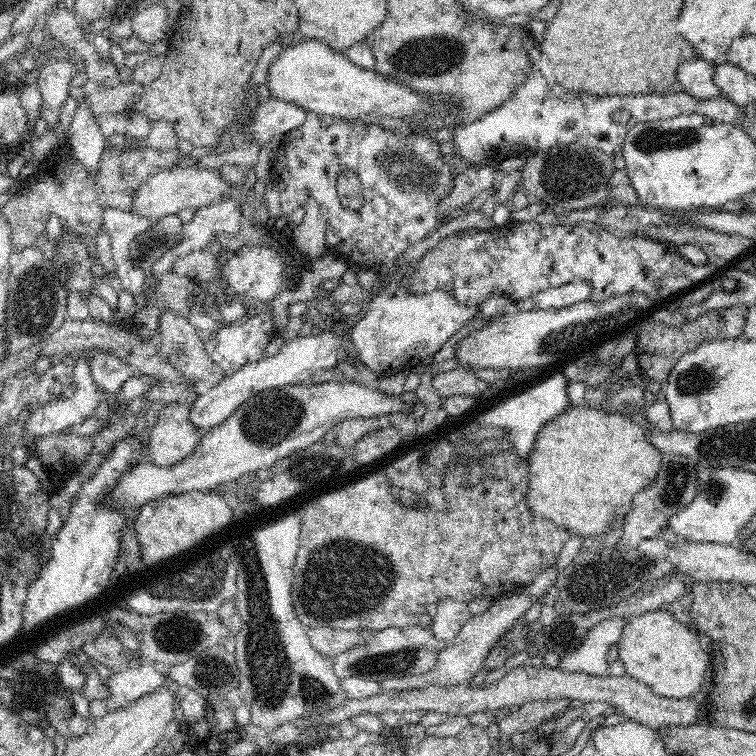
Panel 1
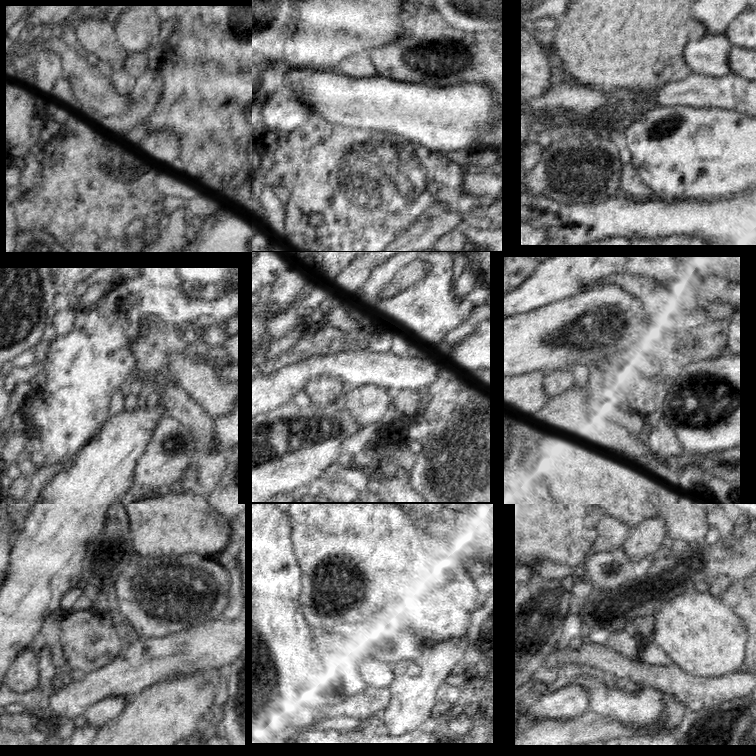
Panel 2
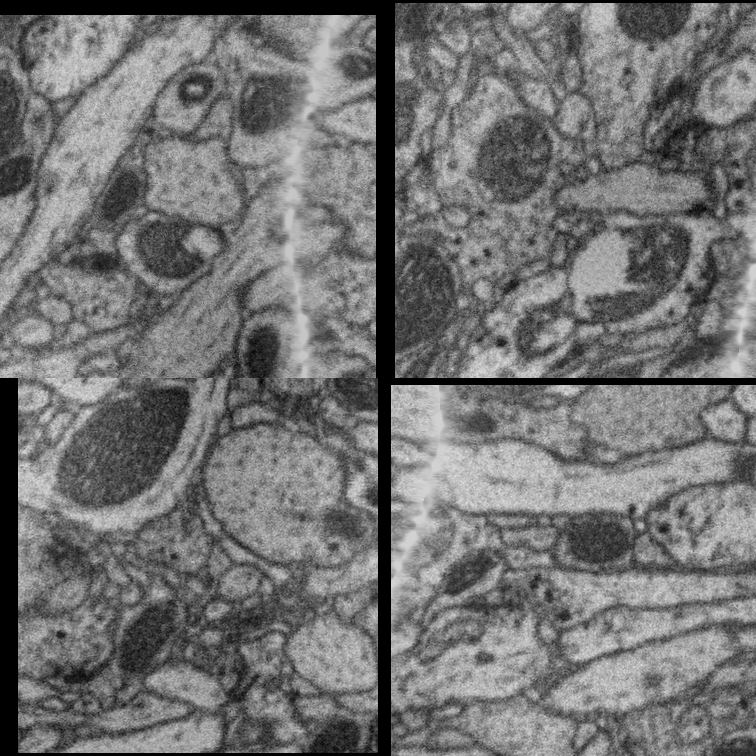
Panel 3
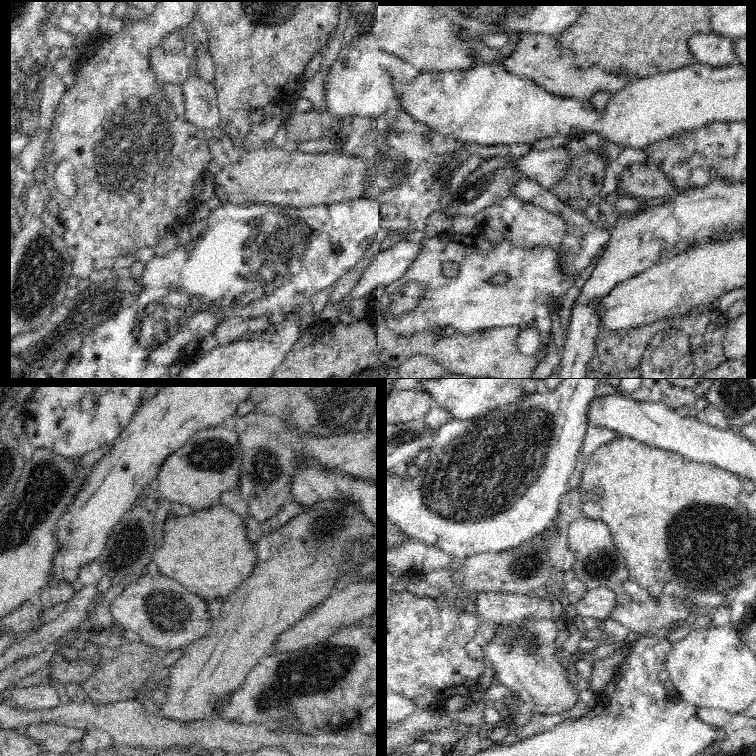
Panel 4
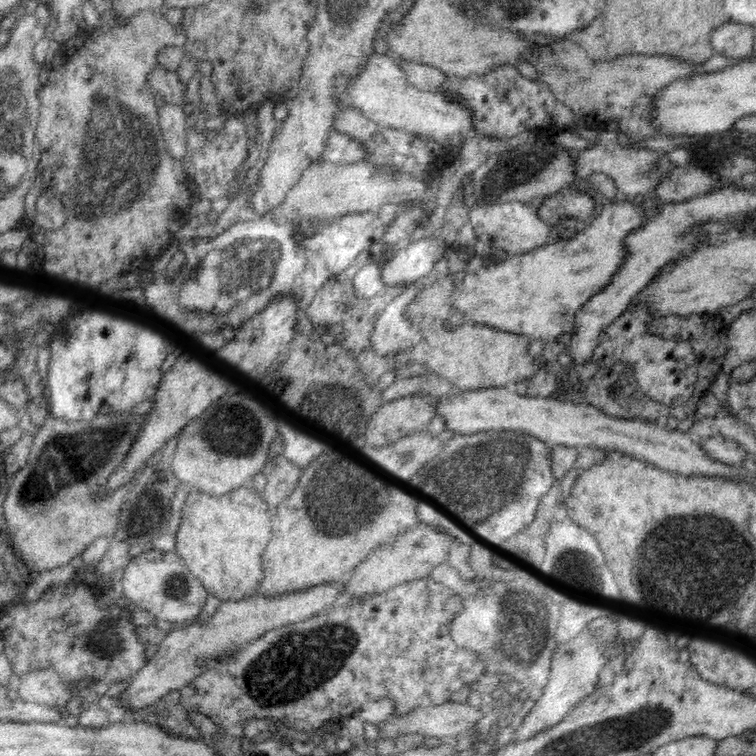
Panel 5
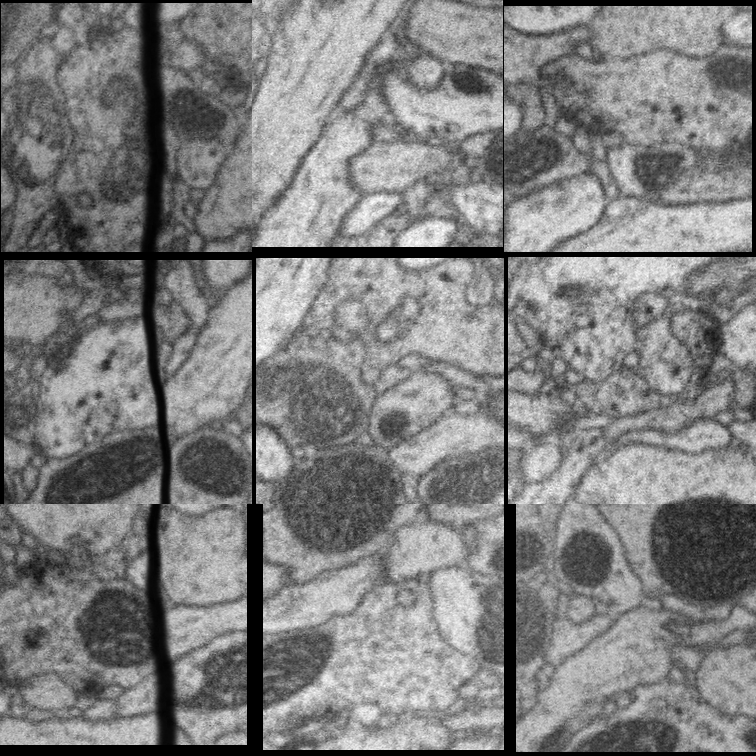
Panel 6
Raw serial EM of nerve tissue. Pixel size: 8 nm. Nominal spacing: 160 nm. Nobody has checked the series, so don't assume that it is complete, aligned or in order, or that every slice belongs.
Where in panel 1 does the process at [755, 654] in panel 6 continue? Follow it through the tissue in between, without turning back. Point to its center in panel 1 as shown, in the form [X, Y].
[655, 648]

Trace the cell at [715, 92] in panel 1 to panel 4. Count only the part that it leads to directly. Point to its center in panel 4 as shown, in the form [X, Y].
[710, 49]

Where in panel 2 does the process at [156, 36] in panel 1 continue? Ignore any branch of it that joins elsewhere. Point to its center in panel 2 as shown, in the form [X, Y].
[138, 27]

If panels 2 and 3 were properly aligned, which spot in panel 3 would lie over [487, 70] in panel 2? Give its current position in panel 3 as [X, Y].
[513, 434]

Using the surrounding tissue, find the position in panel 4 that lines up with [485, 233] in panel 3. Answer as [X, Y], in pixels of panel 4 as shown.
[103, 223]

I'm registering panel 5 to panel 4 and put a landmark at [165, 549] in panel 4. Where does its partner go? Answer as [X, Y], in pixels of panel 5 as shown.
[176, 524]

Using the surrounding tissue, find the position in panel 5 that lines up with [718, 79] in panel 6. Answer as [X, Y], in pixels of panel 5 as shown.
[723, 77]

